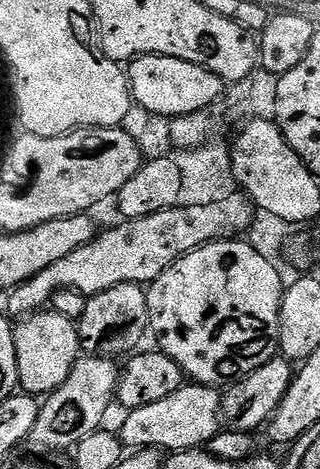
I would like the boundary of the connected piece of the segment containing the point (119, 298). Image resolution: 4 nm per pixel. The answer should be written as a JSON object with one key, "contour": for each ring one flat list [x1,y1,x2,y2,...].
{"contour":[[124,283,115,285,115,289,103,289,103,293,88,296,83,317,76,320,76,325,82,344,89,346,90,343,93,346,90,348,100,349,106,356,125,357,136,352,142,346,145,331,147,335,150,330,146,288,139,283]]}

